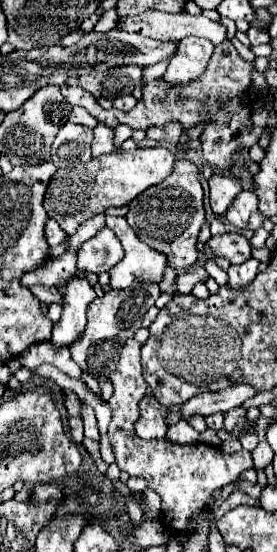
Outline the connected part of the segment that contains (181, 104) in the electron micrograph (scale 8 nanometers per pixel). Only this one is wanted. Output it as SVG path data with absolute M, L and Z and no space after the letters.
M223 41L219 45L215 45L213 49L213 55L207 63L207 69L203 71L201 77L189 81L189 83L177 83L177 85L169 85L163 77L155 79L155 81L149 81L145 85L145 93L143 93L143 99L137 101L137 105L131 109L131 111L119 111L119 109L103 109L99 107L99 103L93 99L93 95L81 87L63 87L63 95L69 103L73 105L79 105L79 107L85 107L95 119L99 119L101 123L105 123L107 127L117 127L119 123L125 123L125 125L131 125L133 129L147 129L151 125L163 125L167 121L179 121L183 123L185 129L197 125L197 117L199 117L199 109L201 107L209 107L209 115L217 115L217 111L221 111L221 105L227 103L227 99L233 99L237 97L239 93L243 93L249 83L251 83L251 69L253 65L251 63L245 63L241 59L241 55L237 53L237 49L233 47L231 41Z

